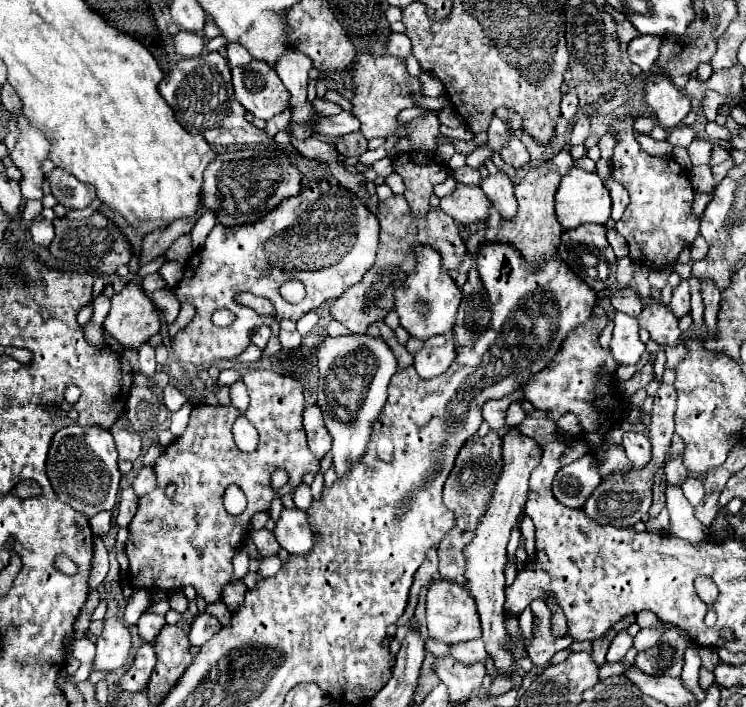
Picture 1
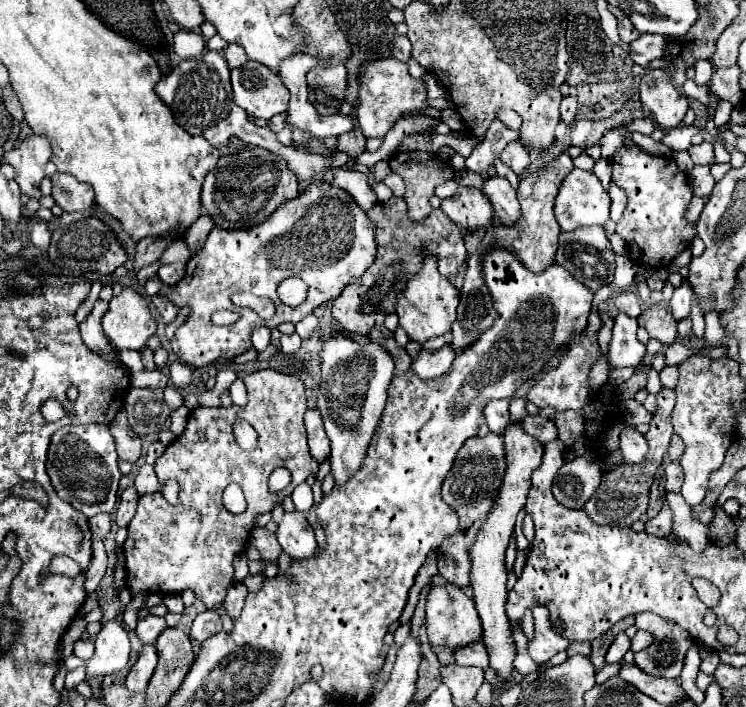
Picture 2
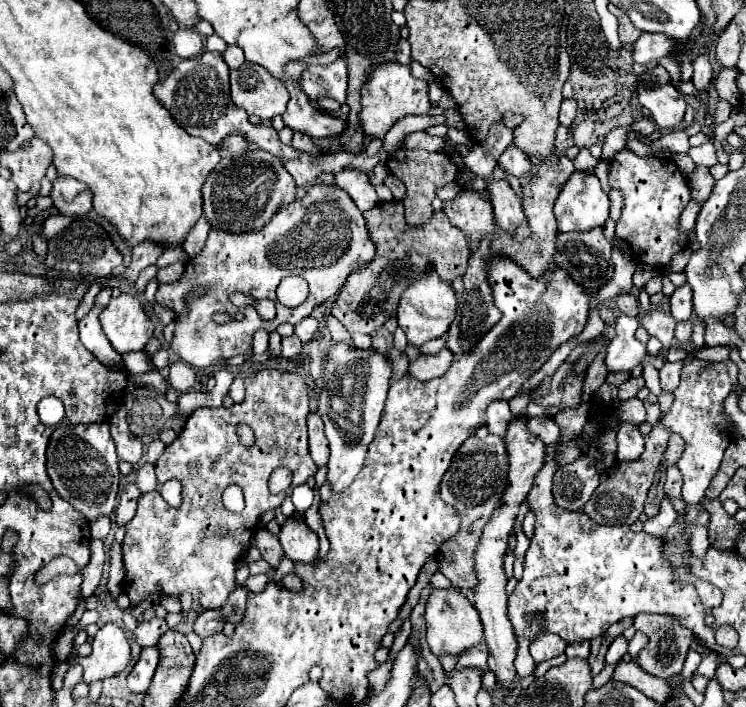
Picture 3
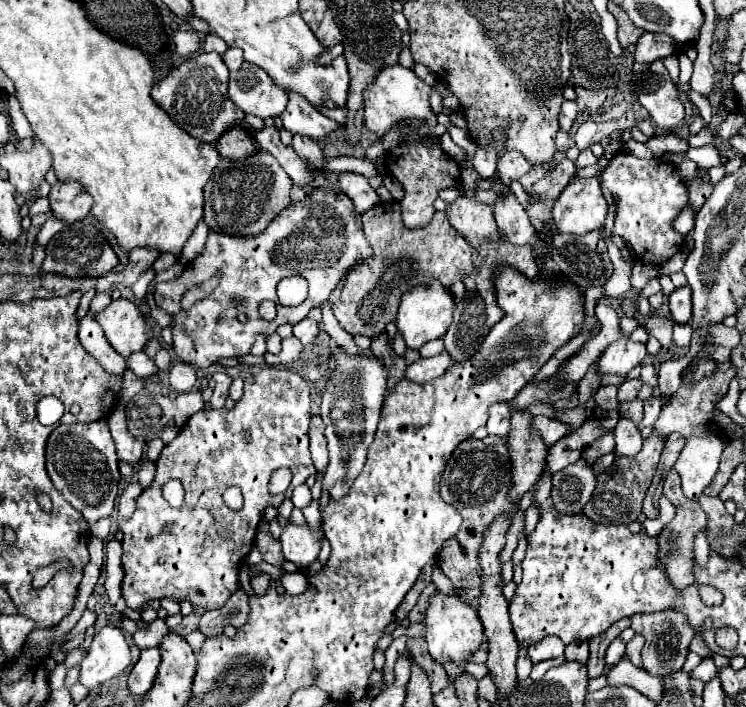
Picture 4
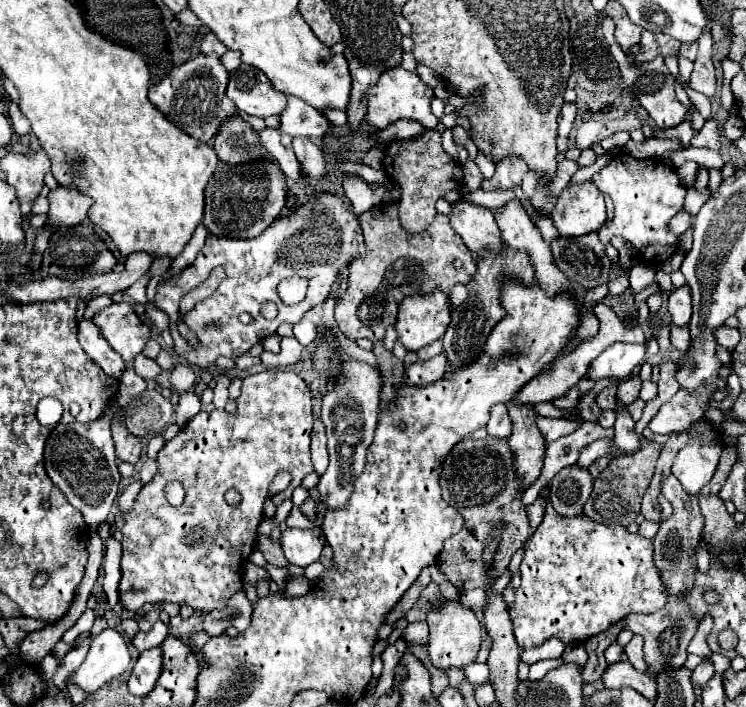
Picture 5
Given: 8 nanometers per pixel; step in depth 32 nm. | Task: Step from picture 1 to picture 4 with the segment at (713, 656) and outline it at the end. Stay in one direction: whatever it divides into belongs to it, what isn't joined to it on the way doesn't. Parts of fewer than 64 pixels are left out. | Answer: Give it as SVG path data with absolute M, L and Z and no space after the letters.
M706 656L706 658L700 662L700 666L692 672L692 678L702 678L704 682L712 680L714 676L716 676L716 666L714 666L712 656Z

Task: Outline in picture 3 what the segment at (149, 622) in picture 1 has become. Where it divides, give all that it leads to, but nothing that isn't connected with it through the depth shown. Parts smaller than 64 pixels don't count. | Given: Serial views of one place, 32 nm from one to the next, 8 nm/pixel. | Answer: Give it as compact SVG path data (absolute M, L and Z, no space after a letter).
M150 618L150 620L142 620L136 628L136 642L140 646L154 646L158 642L158 636L162 636L168 630L164 618Z

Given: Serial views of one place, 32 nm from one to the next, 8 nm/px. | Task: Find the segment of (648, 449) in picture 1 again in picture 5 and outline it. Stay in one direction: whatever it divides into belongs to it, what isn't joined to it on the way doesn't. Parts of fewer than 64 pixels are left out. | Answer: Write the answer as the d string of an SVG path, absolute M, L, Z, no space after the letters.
M618 404L616 408L616 424L614 424L614 442L620 452L634 454L640 448L640 436L634 432L634 420L630 418L628 410Z

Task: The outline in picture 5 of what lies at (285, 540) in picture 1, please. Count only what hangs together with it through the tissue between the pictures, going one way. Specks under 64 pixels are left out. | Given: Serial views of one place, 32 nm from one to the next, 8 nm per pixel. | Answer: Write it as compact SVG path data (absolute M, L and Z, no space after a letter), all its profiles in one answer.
M286 528L282 532L280 544L290 564L306 568L320 558L320 552L324 546L324 534L320 528L310 528L310 530Z

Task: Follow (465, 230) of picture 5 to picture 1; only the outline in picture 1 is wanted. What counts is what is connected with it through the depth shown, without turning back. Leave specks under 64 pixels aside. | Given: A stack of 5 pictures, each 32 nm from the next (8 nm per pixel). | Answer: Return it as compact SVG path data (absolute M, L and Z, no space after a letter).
M456 184L452 194L440 198L440 208L450 214L458 224L470 224L488 218L490 200L478 186Z

